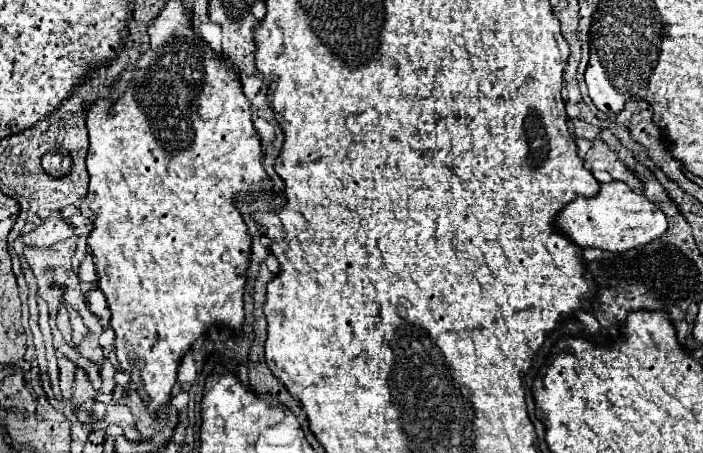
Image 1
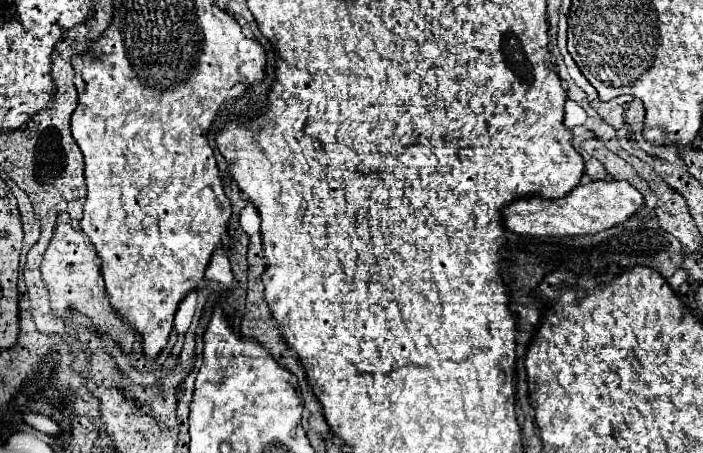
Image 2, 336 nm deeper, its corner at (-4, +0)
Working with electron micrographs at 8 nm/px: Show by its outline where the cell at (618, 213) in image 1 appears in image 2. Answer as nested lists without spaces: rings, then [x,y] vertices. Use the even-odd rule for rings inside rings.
[[[596,180],[588,184],[578,184],[572,192],[556,200],[548,200],[542,196],[514,200],[502,208],[502,218],[504,218],[504,228],[508,228],[514,234],[580,236],[580,234],[596,234],[612,228],[614,224],[622,224],[640,208],[642,208],[642,194],[628,182]]]

